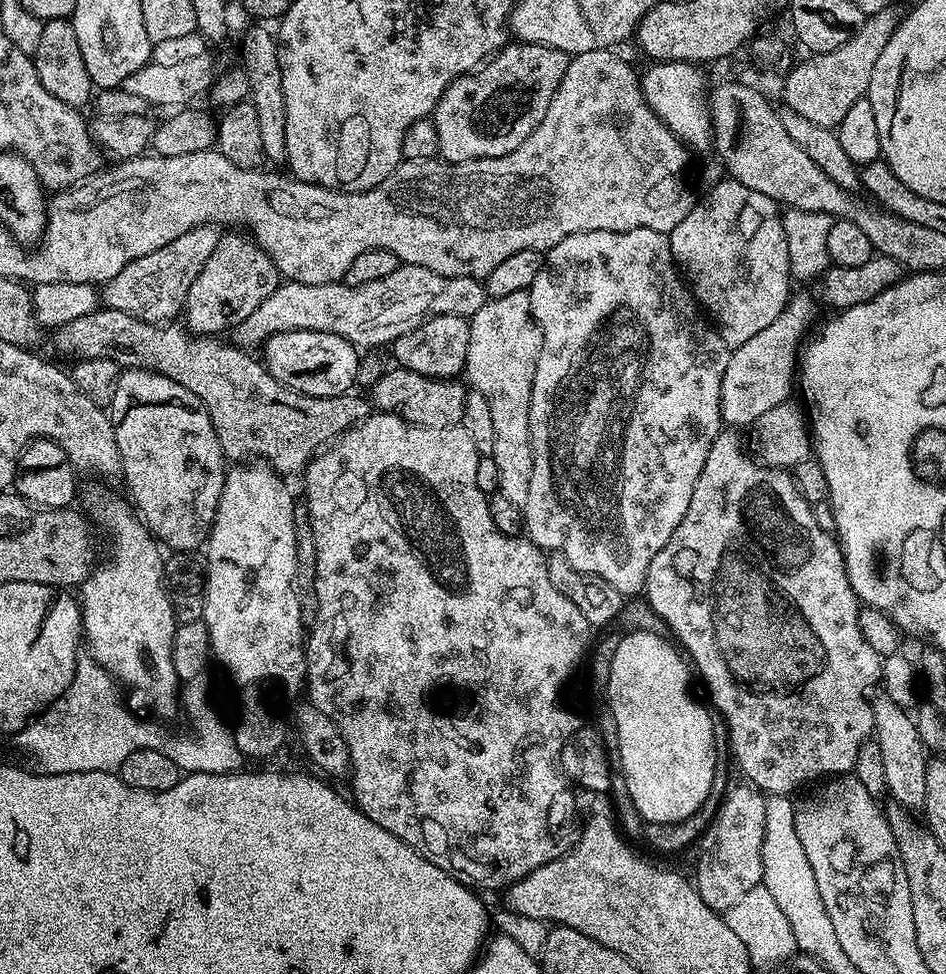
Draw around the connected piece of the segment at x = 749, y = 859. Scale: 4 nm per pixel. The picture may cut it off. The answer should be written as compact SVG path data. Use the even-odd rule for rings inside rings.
M751 786L727 789L716 817L698 841L700 857L696 860L694 887L715 912L724 914L746 890L762 883L762 838L766 834L765 797Z

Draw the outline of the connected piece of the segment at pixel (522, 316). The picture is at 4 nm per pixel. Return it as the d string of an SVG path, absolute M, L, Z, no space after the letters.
M519 292L518 294L506 294L506 298L488 298L485 299L482 310L470 317L468 320L470 326L470 350L466 350L466 366L463 375L468 376L467 383L470 385L471 391L483 394L486 397L487 404L490 405L490 415L494 421L494 450L492 457L494 463L498 466L498 486L500 492L506 494L506 498L510 498L510 502L514 502L514 506L523 509L526 498L530 494L530 478L534 475L534 454L532 453L532 439L530 438L530 394L534 390L534 370L538 366L538 354L542 350L542 338L540 337L540 326L532 318L530 310L530 298L527 292Z

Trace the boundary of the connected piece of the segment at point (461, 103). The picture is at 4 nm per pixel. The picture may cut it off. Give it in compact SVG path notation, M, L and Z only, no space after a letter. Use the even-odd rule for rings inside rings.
M509 43L476 71L453 80L430 119L414 122L404 131L403 159L431 160L438 153L444 163L457 164L510 154L546 118L569 59L567 52L550 46Z

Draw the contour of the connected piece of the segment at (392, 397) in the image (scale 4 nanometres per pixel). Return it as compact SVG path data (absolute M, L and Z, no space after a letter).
M399 366L389 367L381 374L376 383L371 385L370 400L379 411L393 412L411 424L417 424L430 430L455 428L462 418L462 406L466 406L466 388L459 379L435 380L422 374L414 374L414 370L406 370Z

